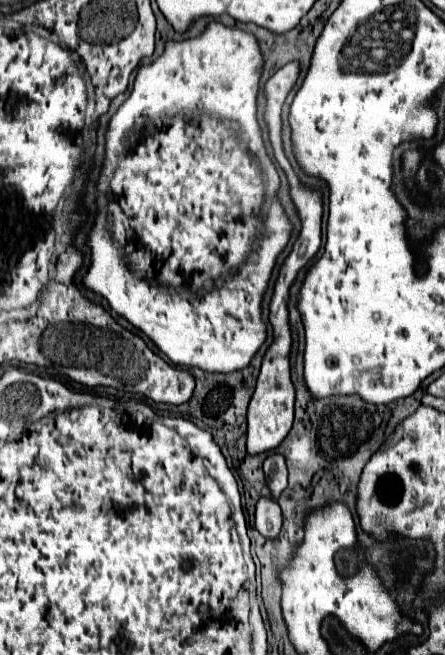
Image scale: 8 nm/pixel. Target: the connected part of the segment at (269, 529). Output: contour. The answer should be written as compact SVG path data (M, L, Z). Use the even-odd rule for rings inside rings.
M261 496L257 500L255 526L267 538L275 538L279 534L279 530L281 530L281 508L273 498Z

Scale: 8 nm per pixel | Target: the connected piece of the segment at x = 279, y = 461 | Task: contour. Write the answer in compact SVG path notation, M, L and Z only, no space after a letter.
M269 454L265 464L263 464L265 476L267 476L267 484L271 488L273 498L277 498L285 486L287 486L287 464L285 464L285 456L281 454Z

